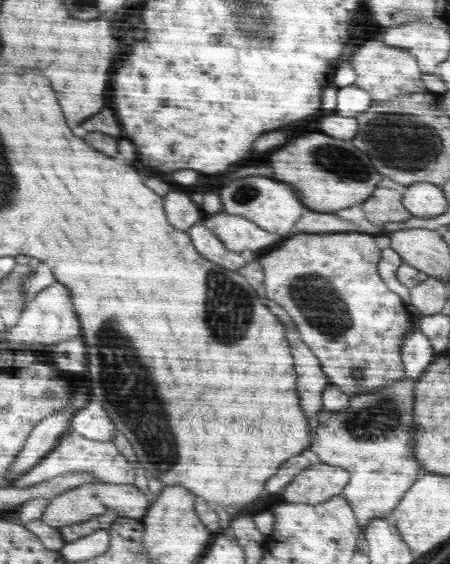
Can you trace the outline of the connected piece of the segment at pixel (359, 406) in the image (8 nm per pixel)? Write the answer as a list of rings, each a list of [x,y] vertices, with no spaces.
[[[403,377],[373,393],[365,391],[349,396],[351,403],[343,411],[329,413],[321,408],[317,413],[317,437],[309,449],[322,463],[345,467],[351,473],[351,481],[344,487],[343,496],[355,509],[362,532],[373,519],[390,515],[425,472],[413,455],[416,453],[413,445],[416,445],[417,425],[411,421],[416,417],[416,383],[416,379]]]

